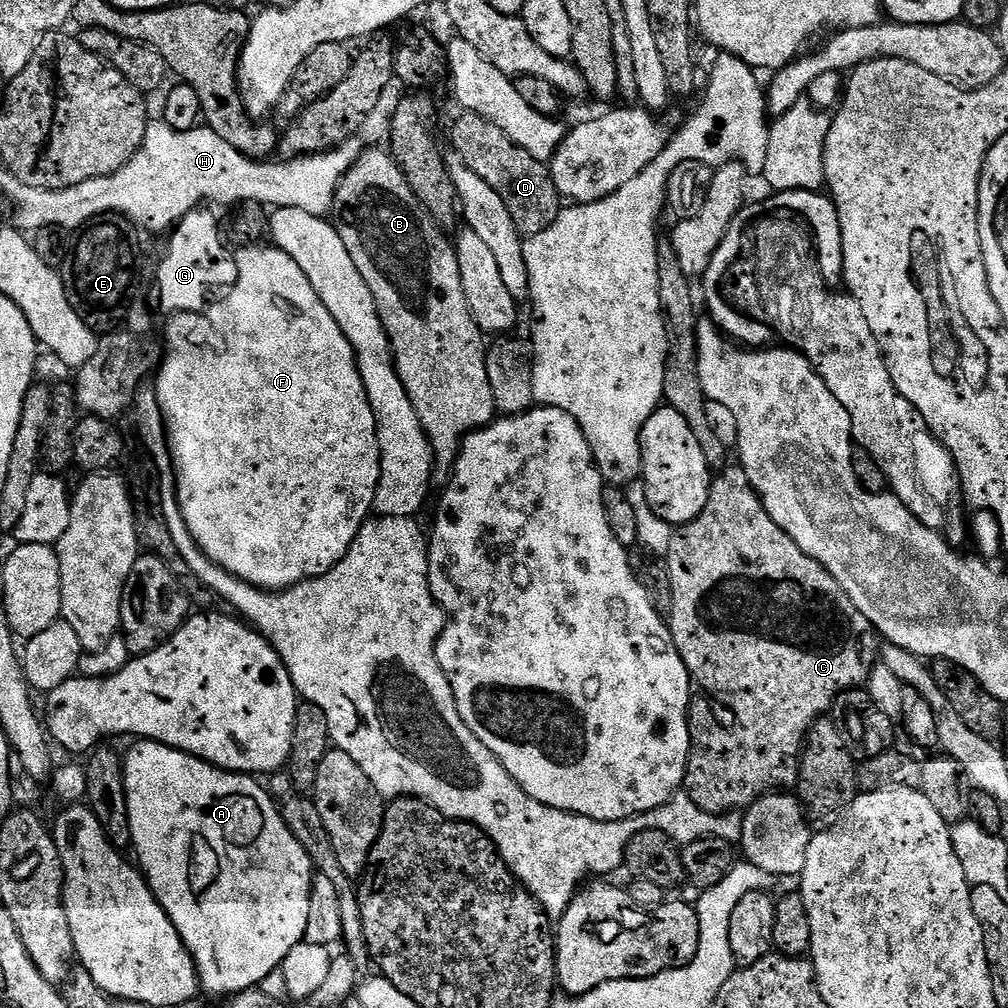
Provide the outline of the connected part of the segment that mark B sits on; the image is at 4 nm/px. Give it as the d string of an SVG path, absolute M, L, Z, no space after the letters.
M380 148L364 150L344 175L336 187L330 220L336 225L346 250L350 250L350 258L354 258L358 274L362 274L362 282L366 282L370 294L374 294L378 318L382 318L392 347L392 362L410 398L410 406L414 406L420 429L428 437L435 471L451 473L464 437L491 424L498 416L494 390L490 390L490 378L486 378L486 336L478 322L474 322L470 306L466 306L453 241L444 237L447 236L445 229L433 220L422 202L418 202L402 170L392 159L391 151L384 149L383 152Z

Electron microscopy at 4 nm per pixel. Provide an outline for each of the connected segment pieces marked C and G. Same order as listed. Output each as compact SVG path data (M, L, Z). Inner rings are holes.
M725 466L715 473L702 514L673 531L666 563L672 587L672 615L667 617L666 623L672 630L672 641L686 666L688 677L699 691L701 688L708 695L693 695L688 706L688 729L692 745L682 788L703 812L732 814L737 811L735 808L747 809L755 800L762 799L770 792L791 789L791 784L793 787L799 781L804 739L812 729L812 723L827 713L824 711L835 702L839 692L859 689L867 681L873 666L878 662L878 633L866 614L862 614L862 610L850 602L850 594L846 594L846 590L838 586L833 576L817 560L810 558L810 554L800 549L798 542L794 542L794 538L790 538L790 534L786 534L786 530L782 530L782 526L778 526L770 514L766 514L760 495L752 489L744 469L739 466Z
M201 206L186 215L176 224L169 235L170 242L158 268L158 294L163 308L168 314L177 312L200 312L207 307L208 294L214 290L222 292L233 287L238 278L238 270L233 253L224 246L218 230L218 220L209 207Z

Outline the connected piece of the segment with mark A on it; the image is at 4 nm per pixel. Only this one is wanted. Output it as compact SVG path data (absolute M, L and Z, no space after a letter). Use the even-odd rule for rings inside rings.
M140 740L127 753L123 753L124 785L126 798L130 810L130 830L132 831L132 848L136 852L135 859L142 869L148 882L148 888L156 895L156 900L166 910L170 922L178 930L186 950L191 954L196 964L196 975L200 977L200 988L208 991L212 996L231 998L237 992L244 992L247 988L255 988L275 968L281 967L294 946L304 943L306 934L306 918L310 918L310 894L312 893L312 878L314 867L311 858L294 834L287 828L281 816L281 809L277 801L269 795L269 789L259 784L259 779L248 774L226 772L214 764L208 764L188 752L179 752L157 740Z

